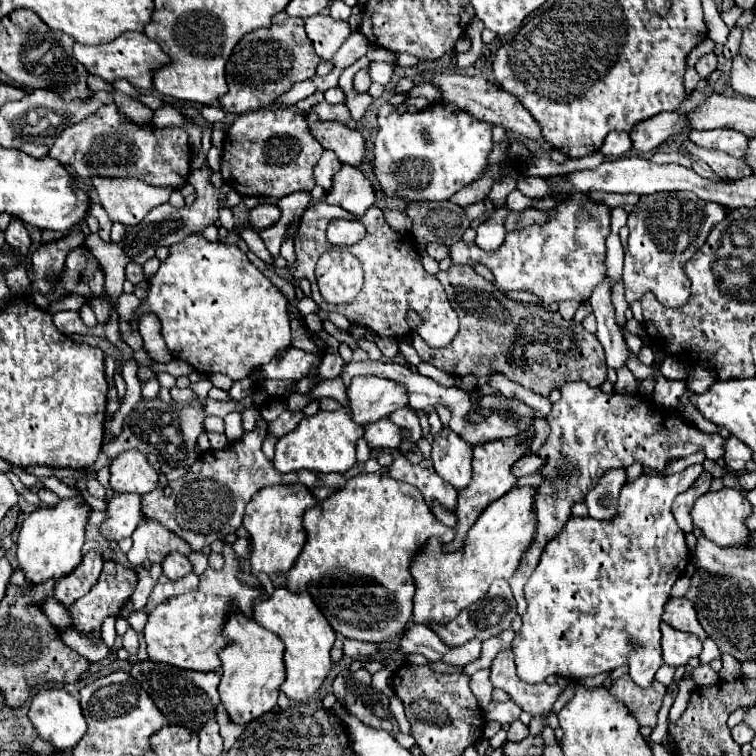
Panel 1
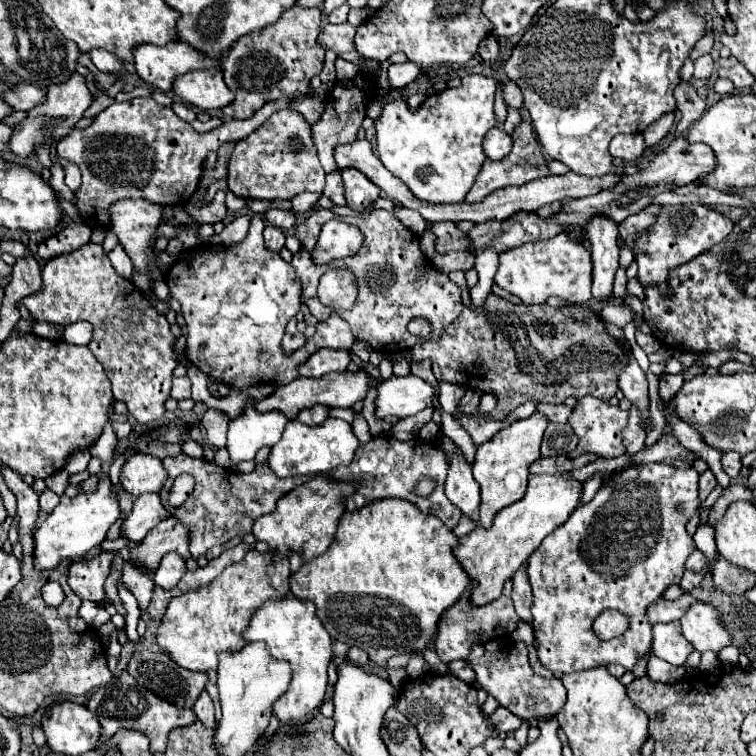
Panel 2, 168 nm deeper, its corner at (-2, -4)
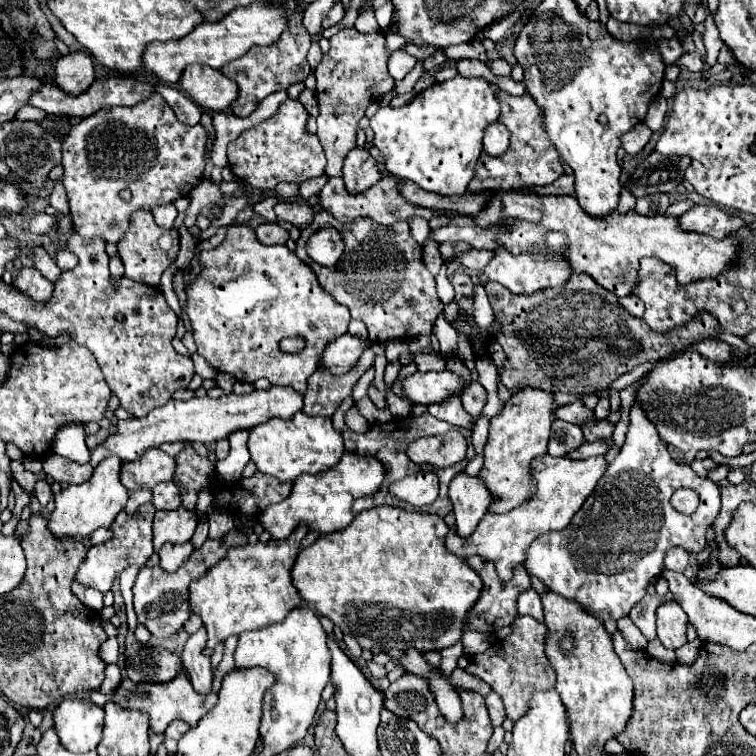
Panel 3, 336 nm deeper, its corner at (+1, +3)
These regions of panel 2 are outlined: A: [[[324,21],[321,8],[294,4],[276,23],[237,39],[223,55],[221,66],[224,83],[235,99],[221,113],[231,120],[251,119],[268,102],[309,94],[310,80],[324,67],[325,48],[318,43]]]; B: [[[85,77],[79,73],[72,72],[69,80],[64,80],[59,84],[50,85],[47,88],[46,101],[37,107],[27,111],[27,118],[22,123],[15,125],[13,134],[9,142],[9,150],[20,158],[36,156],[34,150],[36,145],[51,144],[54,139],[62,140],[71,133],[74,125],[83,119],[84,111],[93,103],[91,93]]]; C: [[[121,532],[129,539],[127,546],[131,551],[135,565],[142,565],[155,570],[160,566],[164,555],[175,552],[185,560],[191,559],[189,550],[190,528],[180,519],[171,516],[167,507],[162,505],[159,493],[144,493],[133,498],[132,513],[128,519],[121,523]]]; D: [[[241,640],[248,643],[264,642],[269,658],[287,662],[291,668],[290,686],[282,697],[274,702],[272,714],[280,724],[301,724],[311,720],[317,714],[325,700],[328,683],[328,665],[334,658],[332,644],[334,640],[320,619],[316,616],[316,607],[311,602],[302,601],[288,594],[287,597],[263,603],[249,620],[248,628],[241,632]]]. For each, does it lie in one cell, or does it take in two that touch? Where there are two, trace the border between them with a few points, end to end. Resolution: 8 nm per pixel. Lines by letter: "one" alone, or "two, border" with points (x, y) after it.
A: one
B: one
C: two, border (170, 516), (160, 520), (140, 541), (129, 542)
D: one

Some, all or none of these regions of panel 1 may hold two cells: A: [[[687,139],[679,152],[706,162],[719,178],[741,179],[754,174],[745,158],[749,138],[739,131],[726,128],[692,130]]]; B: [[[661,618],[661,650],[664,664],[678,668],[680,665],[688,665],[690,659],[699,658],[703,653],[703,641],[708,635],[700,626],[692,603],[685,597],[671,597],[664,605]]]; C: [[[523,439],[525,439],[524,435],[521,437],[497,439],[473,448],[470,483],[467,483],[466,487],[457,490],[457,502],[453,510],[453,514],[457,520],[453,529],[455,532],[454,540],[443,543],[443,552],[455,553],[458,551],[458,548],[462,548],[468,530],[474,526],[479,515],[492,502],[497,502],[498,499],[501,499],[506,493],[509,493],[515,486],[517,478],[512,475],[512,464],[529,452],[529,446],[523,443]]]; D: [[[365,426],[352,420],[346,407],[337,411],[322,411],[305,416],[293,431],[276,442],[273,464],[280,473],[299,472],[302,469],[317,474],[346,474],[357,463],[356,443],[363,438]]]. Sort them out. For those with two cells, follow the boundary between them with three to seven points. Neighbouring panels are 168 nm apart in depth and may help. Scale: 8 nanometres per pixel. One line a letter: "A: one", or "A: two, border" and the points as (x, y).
A: two, border (688, 140), (697, 146), (717, 148), (732, 156), (744, 158)
B: two, border (662, 622), (680, 630), (693, 632), (702, 641)
C: one
D: one

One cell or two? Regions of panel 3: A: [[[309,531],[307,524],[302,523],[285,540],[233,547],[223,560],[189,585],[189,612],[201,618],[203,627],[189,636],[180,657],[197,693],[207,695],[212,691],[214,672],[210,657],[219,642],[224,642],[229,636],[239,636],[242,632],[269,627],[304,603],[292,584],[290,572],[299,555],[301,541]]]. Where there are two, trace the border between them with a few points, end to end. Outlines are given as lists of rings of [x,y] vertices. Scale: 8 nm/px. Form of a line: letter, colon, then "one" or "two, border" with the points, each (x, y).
A: two, border (203, 626), (207, 636), (203, 653), (209, 657)

